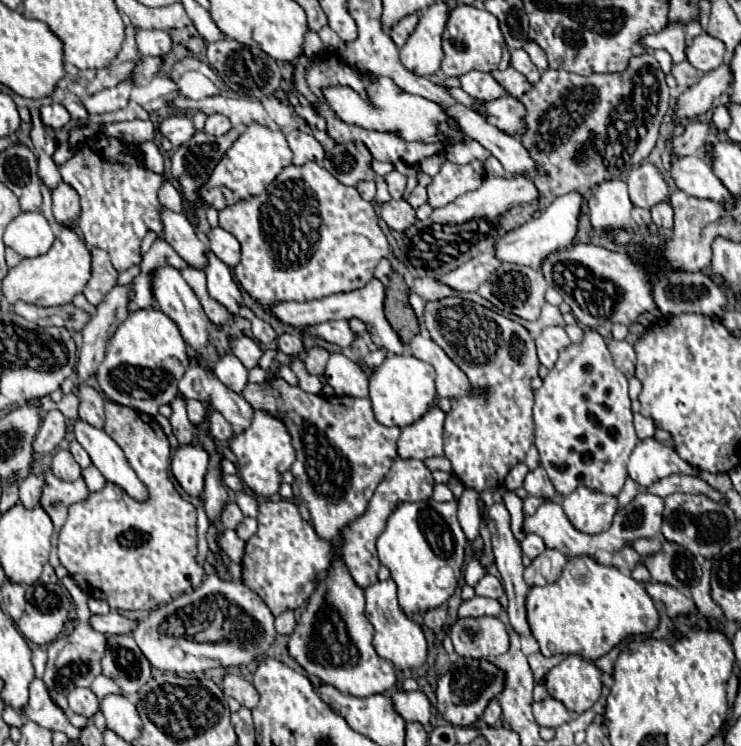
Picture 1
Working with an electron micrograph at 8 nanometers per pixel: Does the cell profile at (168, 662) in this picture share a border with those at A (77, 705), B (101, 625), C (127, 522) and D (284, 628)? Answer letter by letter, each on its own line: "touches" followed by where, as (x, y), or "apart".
A: apart
B: touches (136, 625)
C: touches (176, 596)
D: touches (274, 625)

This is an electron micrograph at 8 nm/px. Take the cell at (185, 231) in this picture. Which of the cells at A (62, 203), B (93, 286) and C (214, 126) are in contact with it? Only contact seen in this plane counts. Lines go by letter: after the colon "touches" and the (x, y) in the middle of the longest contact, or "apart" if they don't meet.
A: apart
B: apart
C: apart

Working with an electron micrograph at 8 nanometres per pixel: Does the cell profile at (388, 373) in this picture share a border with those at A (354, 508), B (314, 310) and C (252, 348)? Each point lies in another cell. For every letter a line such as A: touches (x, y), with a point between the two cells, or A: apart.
A: touches (373, 412)
B: touches (396, 354)
C: apart

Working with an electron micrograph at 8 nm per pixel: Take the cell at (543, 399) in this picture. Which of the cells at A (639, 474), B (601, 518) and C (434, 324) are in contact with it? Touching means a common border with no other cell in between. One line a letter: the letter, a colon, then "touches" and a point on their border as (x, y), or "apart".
A: touches (629, 456)
B: touches (588, 488)
C: touches (532, 418)

